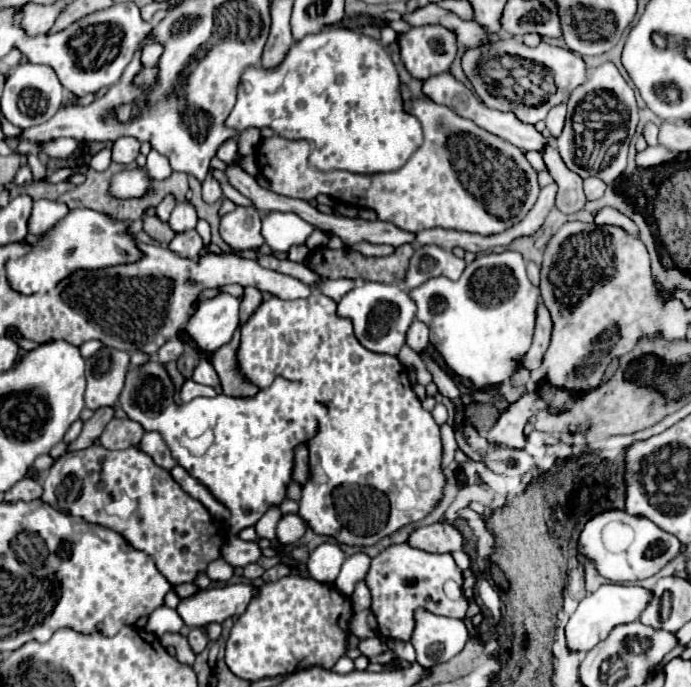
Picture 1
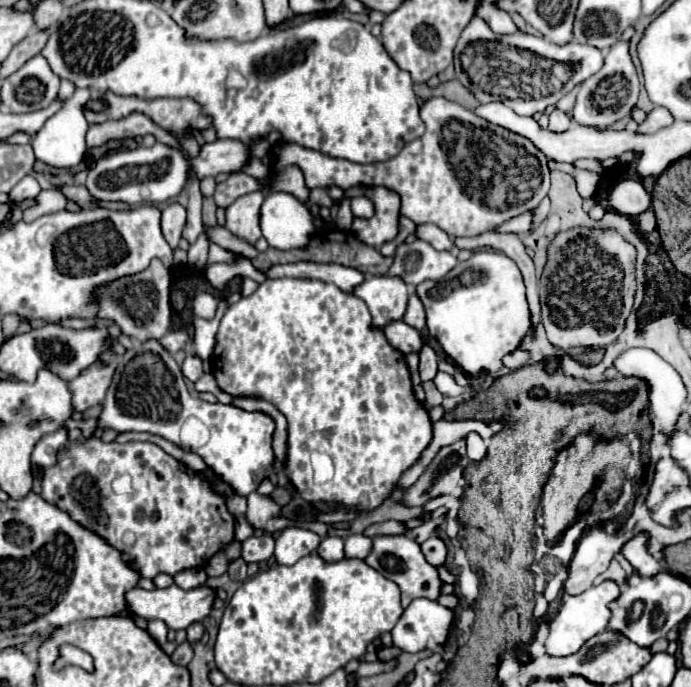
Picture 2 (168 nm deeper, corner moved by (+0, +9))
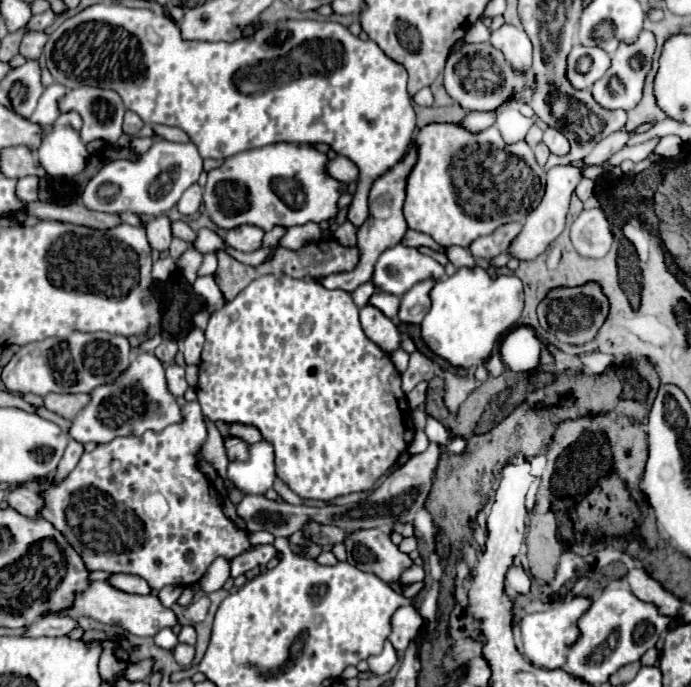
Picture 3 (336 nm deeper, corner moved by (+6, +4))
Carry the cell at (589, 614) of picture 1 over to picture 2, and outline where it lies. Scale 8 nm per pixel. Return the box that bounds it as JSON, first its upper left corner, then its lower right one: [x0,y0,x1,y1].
[546,581,620,657]

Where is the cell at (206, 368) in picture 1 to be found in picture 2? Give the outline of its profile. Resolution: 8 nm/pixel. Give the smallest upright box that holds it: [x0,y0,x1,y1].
[182,357,204,381]

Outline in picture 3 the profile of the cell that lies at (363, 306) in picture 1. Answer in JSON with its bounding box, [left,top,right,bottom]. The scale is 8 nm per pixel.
[370,292,400,318]

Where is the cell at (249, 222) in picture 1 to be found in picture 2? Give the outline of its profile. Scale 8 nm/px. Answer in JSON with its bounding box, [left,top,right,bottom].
[226,191,264,243]

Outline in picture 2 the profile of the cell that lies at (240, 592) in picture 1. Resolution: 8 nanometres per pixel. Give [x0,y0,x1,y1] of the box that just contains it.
[126,585,216,629]

